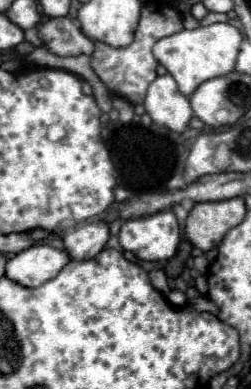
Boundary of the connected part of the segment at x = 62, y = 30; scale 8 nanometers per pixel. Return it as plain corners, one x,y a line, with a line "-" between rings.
51,17
39,25
39,39
43,45
59,57
69,55
93,55
95,43
87,39
79,25
69,17

